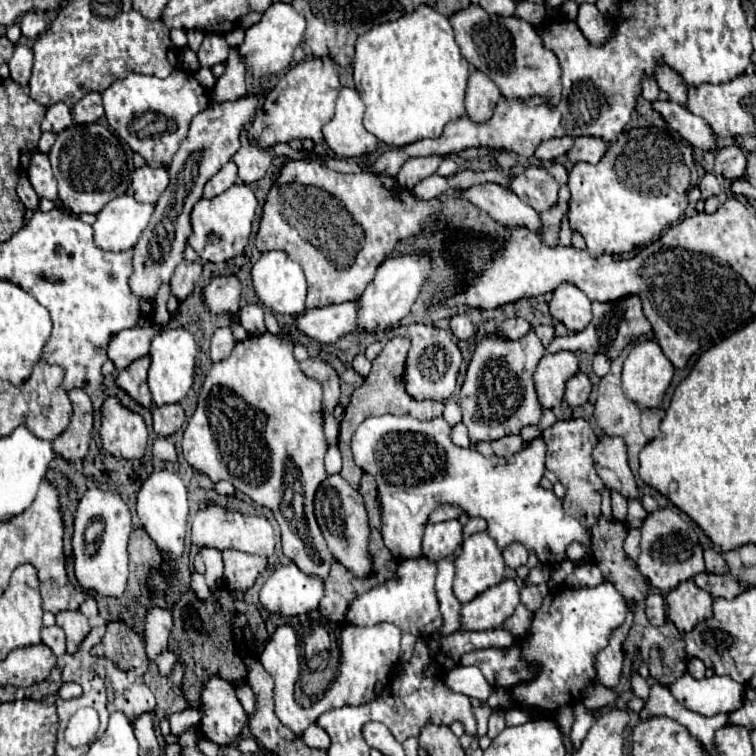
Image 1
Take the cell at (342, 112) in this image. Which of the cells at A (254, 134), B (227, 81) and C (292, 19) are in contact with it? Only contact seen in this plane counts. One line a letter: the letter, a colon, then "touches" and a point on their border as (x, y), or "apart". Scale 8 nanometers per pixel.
A: touches (333, 115)
B: apart
C: apart

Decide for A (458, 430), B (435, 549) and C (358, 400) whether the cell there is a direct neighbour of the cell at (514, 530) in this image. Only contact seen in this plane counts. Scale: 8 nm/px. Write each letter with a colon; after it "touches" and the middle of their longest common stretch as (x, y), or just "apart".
A: touches (455, 443)
B: touches (421, 540)
C: touches (382, 415)

